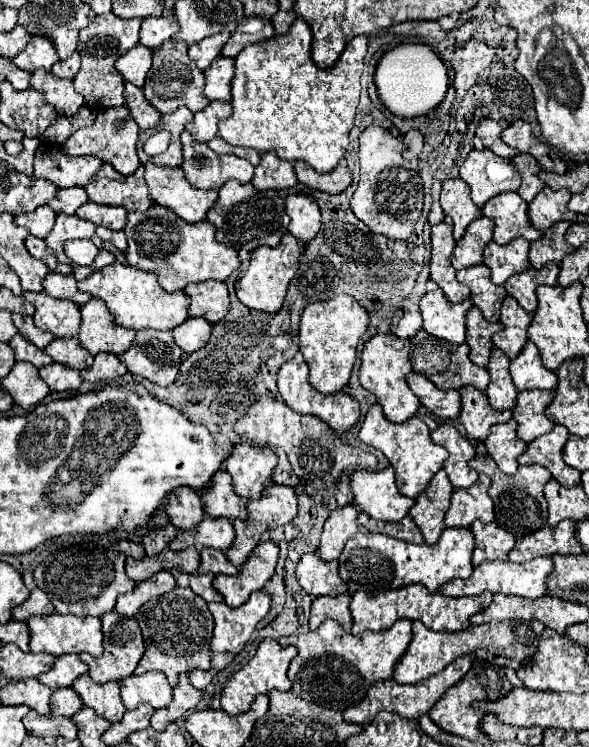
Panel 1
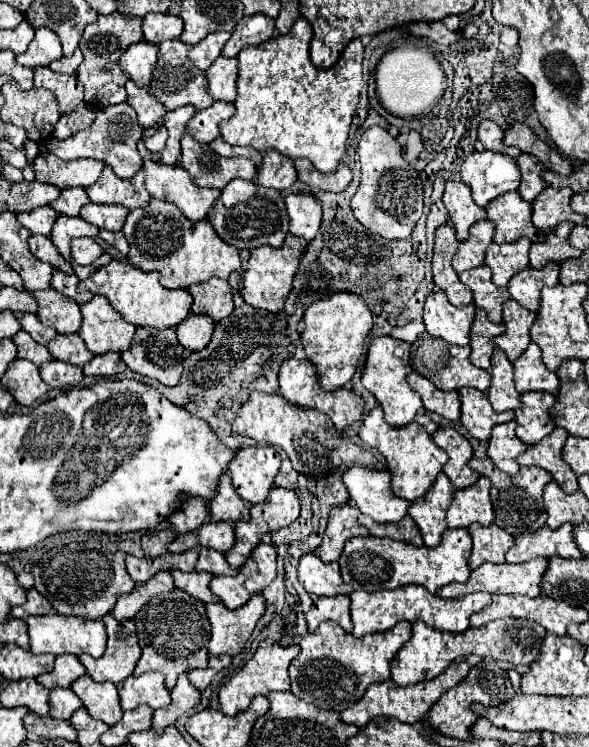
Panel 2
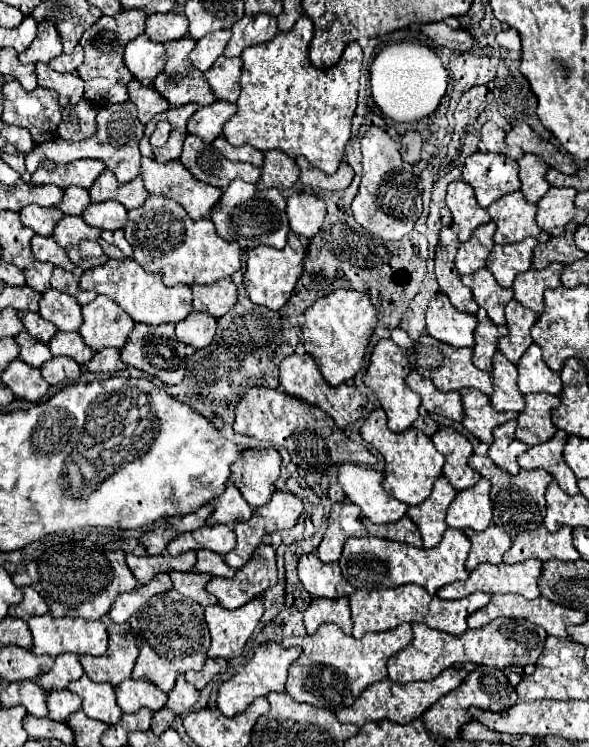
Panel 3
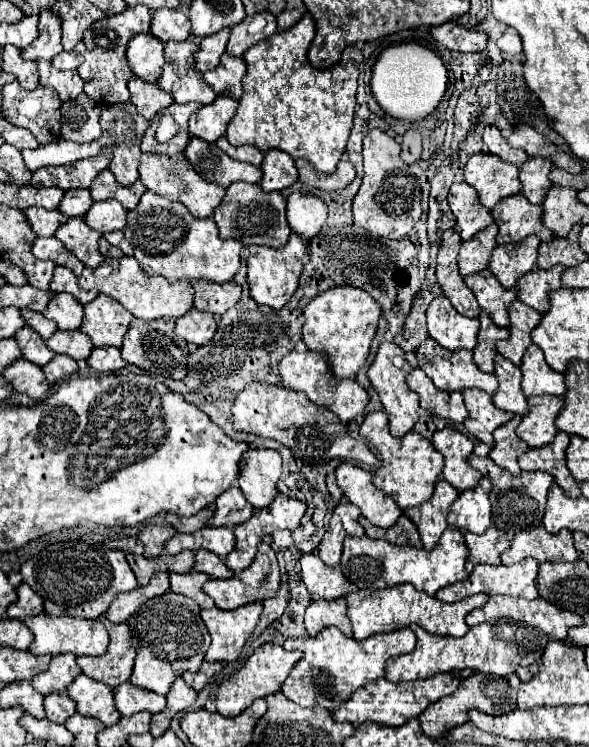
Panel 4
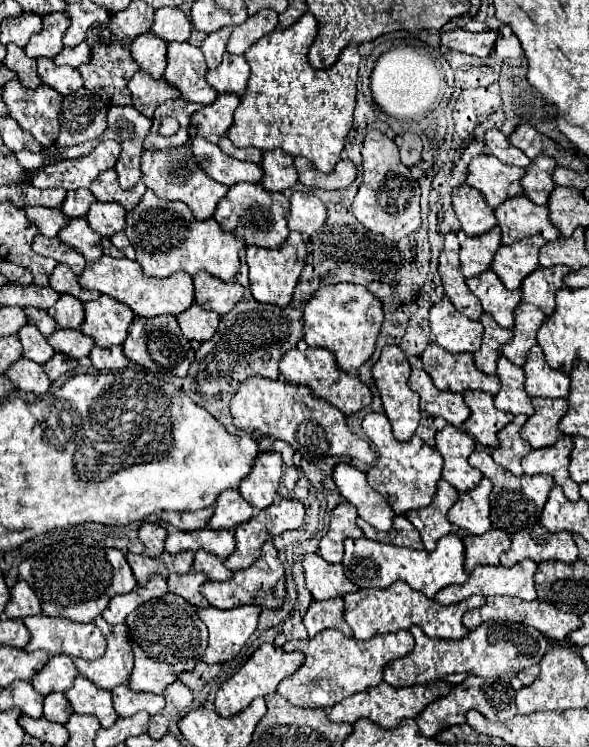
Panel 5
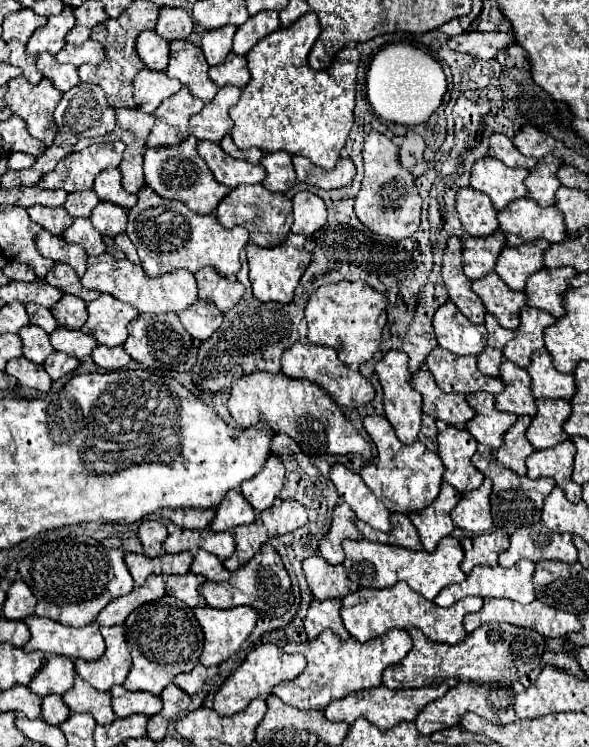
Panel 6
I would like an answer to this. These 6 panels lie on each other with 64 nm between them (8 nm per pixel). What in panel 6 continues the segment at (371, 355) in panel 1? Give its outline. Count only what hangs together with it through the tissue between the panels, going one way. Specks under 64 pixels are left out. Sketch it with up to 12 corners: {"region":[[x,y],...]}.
{"region":[[390,350],[376,364],[386,420],[412,444],[422,396],[410,386],[408,356]]}

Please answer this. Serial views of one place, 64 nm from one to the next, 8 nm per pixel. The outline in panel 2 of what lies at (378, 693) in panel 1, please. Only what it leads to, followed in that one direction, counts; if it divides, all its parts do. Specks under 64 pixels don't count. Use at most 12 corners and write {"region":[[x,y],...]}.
{"region":[[450,664],[440,676],[398,686],[368,686],[340,712],[362,728],[376,716],[416,722],[462,682],[470,666]]}

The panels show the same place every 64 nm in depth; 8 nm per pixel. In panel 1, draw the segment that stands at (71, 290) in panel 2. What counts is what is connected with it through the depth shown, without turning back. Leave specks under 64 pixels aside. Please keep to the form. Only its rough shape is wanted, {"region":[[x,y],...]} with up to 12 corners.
{"region":[[50,272],[44,280],[46,294],[66,298],[78,306],[92,296],[76,288],[74,276]]}

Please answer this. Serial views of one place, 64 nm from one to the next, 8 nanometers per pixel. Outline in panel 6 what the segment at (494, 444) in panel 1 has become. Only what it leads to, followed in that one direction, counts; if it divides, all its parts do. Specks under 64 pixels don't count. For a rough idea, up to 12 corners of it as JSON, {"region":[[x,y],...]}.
{"region":[[520,416],[504,434],[496,460],[526,476],[526,458],[534,452],[526,440],[530,420]]}

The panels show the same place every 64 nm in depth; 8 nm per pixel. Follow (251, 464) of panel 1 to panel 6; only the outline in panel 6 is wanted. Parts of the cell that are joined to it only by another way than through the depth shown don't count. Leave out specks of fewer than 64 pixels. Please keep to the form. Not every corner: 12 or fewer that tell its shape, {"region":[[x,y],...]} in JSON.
{"region":[[270,454],[262,472],[240,486],[256,512],[274,504],[284,464]]}

